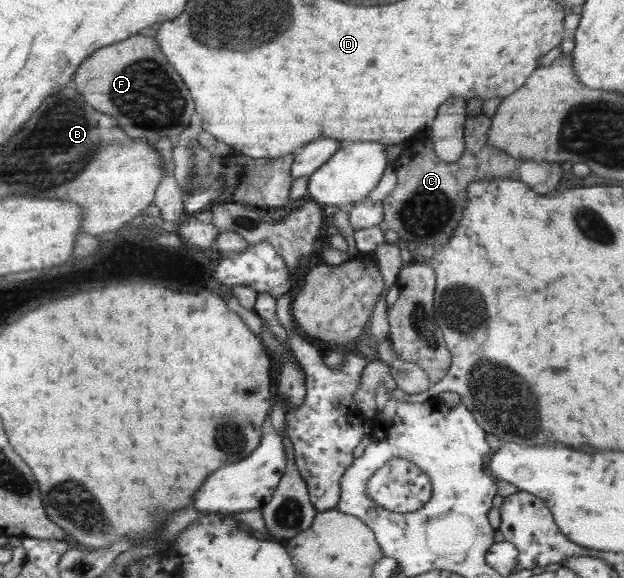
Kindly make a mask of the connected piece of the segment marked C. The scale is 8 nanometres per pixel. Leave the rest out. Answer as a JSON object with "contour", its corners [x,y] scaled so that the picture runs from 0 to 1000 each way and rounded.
{"contour":[[[772,194],[769,199],[748,201],[742,230],[745,261],[731,280],[715,280],[699,272],[692,265],[692,251],[684,249],[673,263],[670,251],[663,251],[663,258],[657,258],[657,279],[651,279],[651,285],[638,285],[638,306],[651,310],[636,310],[635,324],[611,348],[617,363],[611,394],[615,400],[631,398],[641,419],[684,420],[704,434],[734,393],[734,382],[747,358],[745,330],[752,317],[808,306],[838,313],[849,327],[869,337],[881,334],[894,320],[901,306],[896,282],[824,275],[809,261],[784,249],[780,230],[785,221],[787,206]]]}

